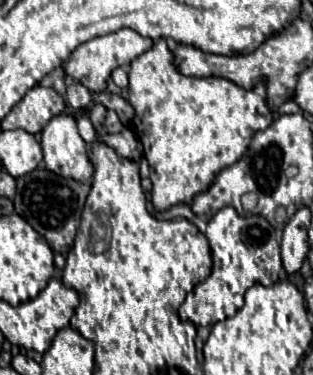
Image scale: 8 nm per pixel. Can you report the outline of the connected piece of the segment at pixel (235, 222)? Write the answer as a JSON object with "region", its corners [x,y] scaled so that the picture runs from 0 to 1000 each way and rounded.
{"region":[[[741,549],[696,560],[665,592],[658,635],[677,667],[677,731],[620,763],[569,824],[578,853],[620,859],[626,869],[677,869],[716,843],[741,843],[780,811],[780,779],[812,757],[875,757],[895,747],[901,693],[895,656],[882,645],[875,608],[837,576],[773,581]]]}

